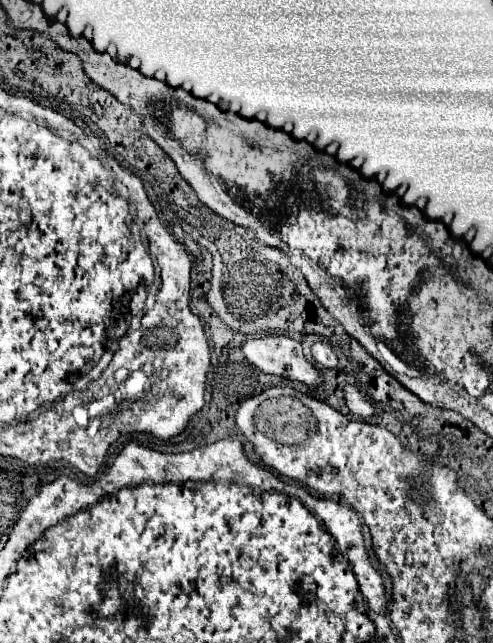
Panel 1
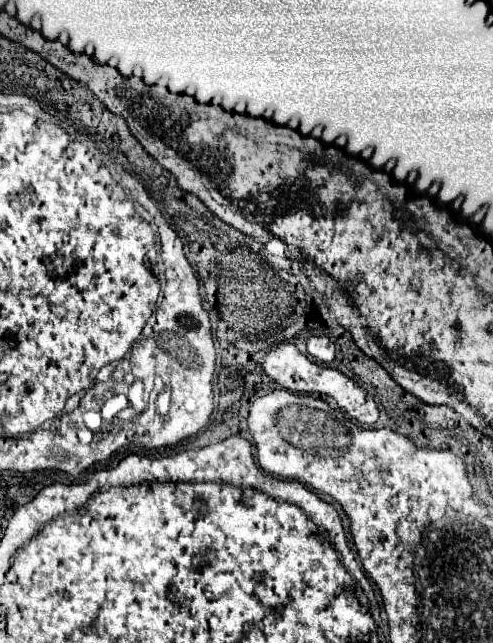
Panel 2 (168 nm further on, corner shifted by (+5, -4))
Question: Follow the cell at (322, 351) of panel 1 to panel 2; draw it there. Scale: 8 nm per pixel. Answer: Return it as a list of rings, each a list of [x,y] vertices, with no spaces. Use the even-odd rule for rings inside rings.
[[[311,337],[307,341],[307,353],[323,365],[329,365],[335,359],[335,345],[331,343],[329,337]]]

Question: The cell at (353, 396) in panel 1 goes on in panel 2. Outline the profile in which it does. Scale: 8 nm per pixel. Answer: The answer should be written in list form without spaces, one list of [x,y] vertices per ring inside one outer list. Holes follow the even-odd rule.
[[[283,343],[281,347],[269,351],[263,361],[261,361],[263,371],[277,383],[281,383],[283,387],[287,387],[289,391],[295,393],[317,393],[317,395],[329,395],[337,401],[339,409],[355,423],[359,425],[373,425],[379,417],[379,409],[377,403],[373,401],[371,395],[367,395],[367,391],[363,391],[353,379],[345,377],[341,371],[337,369],[329,369],[329,367],[319,367],[317,363],[309,361],[303,353],[299,353],[299,349],[293,343]]]

